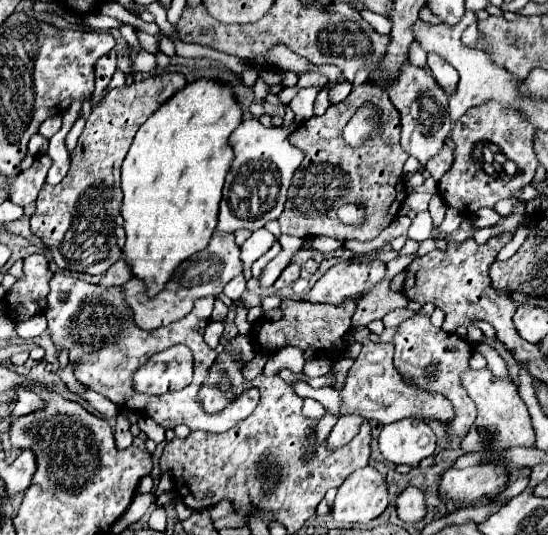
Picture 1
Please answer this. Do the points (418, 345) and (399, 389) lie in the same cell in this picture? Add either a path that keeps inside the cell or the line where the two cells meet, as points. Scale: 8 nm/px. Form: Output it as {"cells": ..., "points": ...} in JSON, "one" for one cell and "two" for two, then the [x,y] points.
{"cells":"two","points":[[393,343],[395,345],[393,364],[396,371],[408,383],[416,385],[418,389],[430,392],[431,394],[443,395],[452,406]]}

